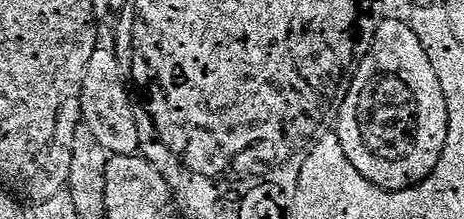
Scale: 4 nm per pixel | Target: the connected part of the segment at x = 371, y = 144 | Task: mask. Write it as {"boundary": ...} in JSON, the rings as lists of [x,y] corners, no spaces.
{"boundary":[[[393,16],[387,17],[385,20],[387,22],[379,24],[378,31],[374,34],[374,43],[371,44],[370,51],[363,58],[361,55],[360,61],[357,63],[356,69],[353,71],[352,77],[341,95],[340,105],[336,110],[336,118],[338,114],[336,133],[340,148],[344,152],[344,156],[348,158],[348,164],[352,164],[352,168],[356,168],[356,172],[360,172],[360,176],[364,176],[364,180],[368,180],[385,190],[409,190],[411,186],[418,185],[419,182],[424,181],[434,171],[440,156],[444,152],[446,141],[448,140],[448,104],[444,100],[444,92],[440,92],[440,80],[436,80],[436,72],[428,61],[428,55],[424,52],[424,48],[420,48],[420,40],[416,36],[416,32],[412,32],[412,28],[408,28],[406,22]]]}

